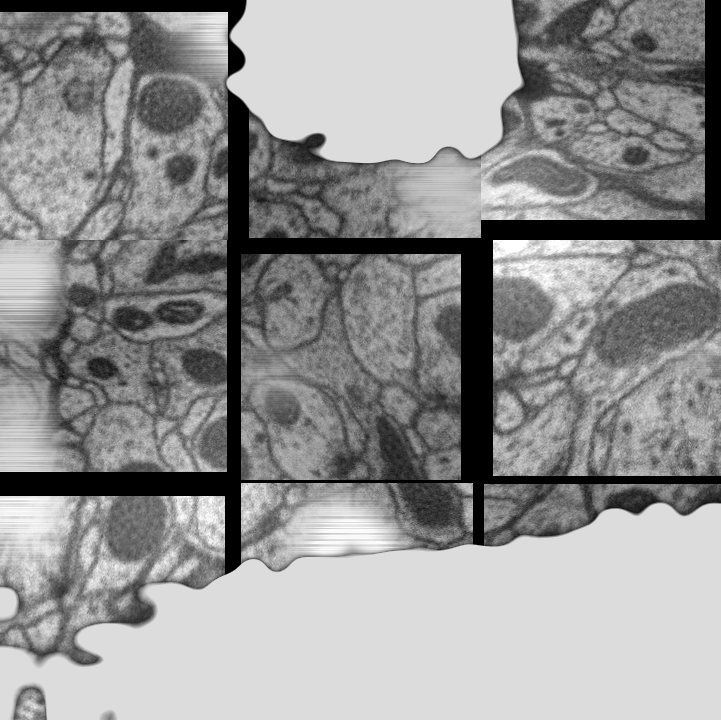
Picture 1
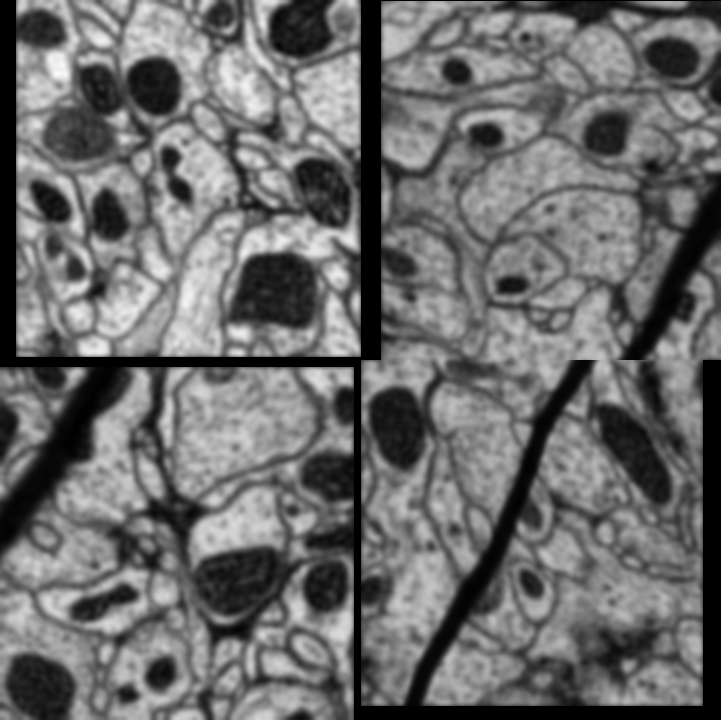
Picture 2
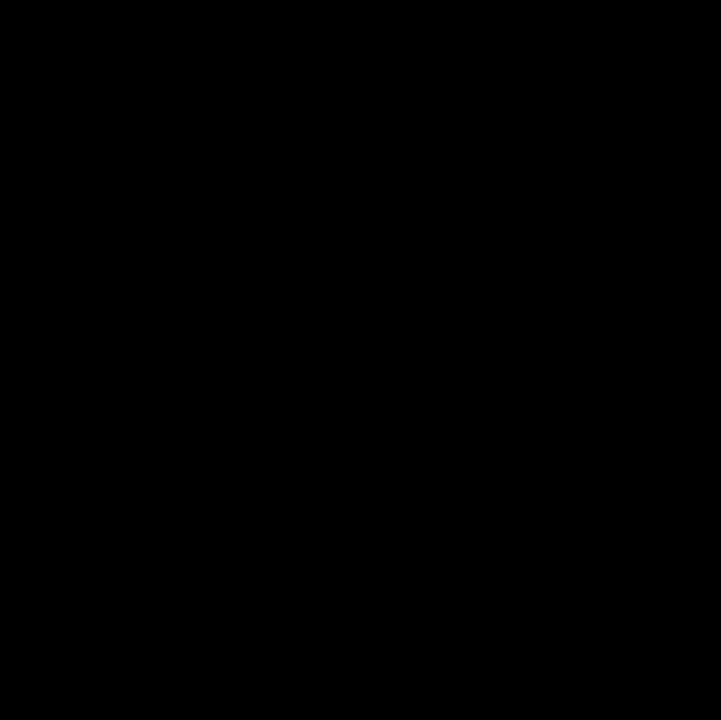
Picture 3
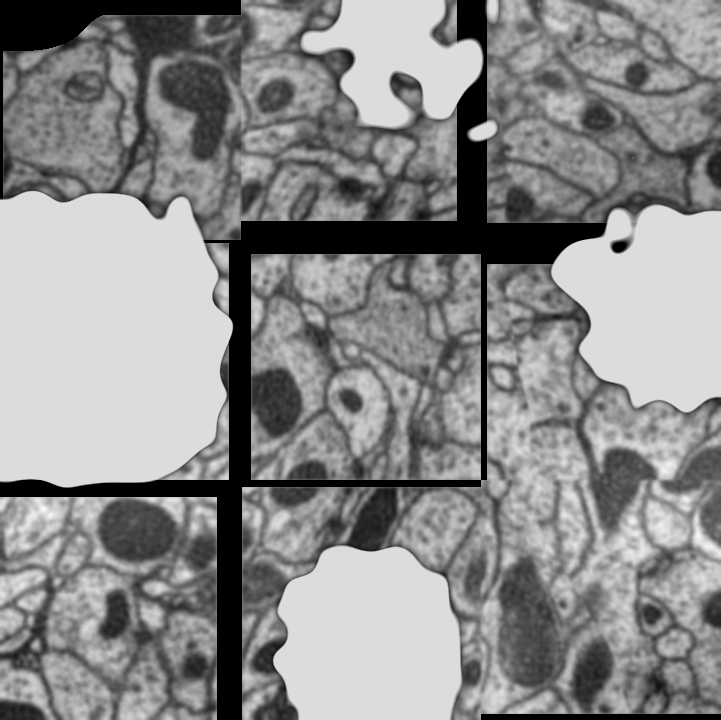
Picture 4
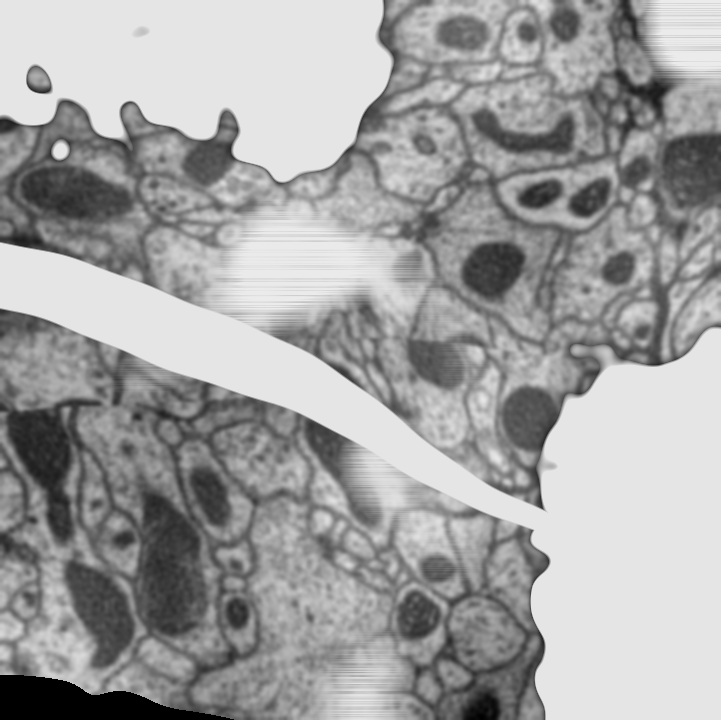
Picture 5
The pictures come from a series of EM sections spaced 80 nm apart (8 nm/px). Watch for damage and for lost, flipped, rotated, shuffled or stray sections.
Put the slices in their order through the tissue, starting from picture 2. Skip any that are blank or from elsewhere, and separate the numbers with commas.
2, 4, 5, 1

